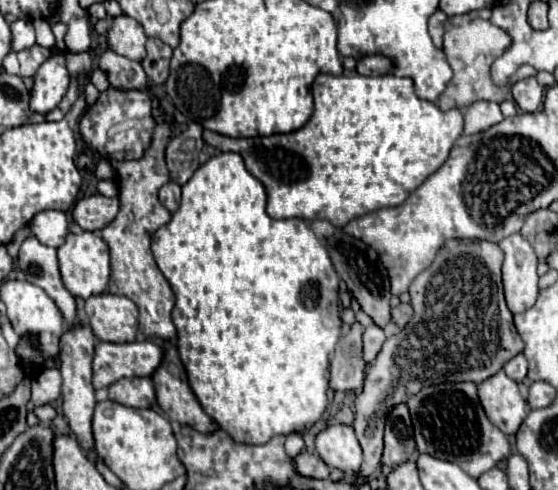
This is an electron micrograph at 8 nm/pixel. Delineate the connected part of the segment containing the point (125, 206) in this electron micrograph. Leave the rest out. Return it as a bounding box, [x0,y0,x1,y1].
[101,122,175,338]

